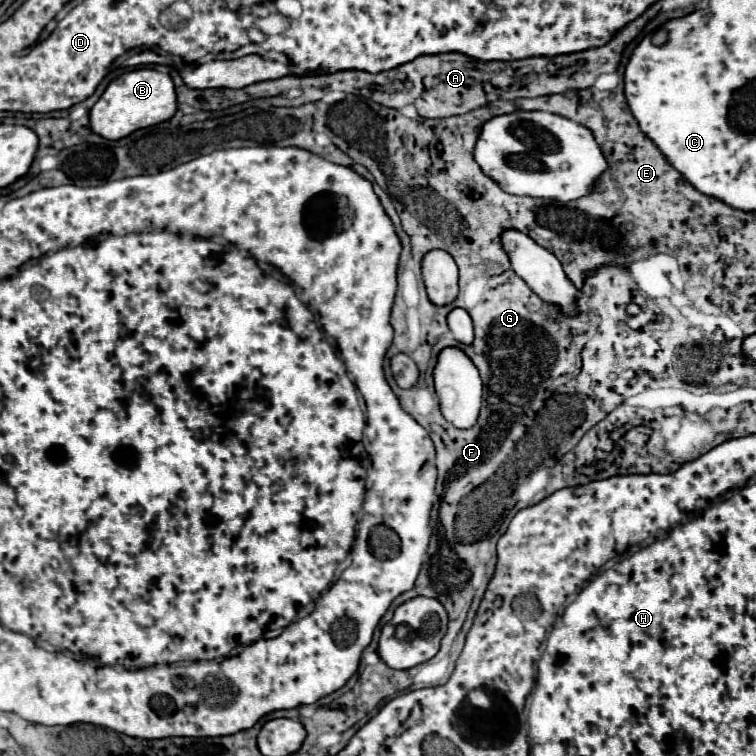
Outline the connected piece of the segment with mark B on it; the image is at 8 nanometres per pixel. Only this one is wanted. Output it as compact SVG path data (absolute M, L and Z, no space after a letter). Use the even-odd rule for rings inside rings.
M139 68L115 78L91 108L91 130L107 140L121 140L139 128L157 126L177 112L177 98L169 74Z

